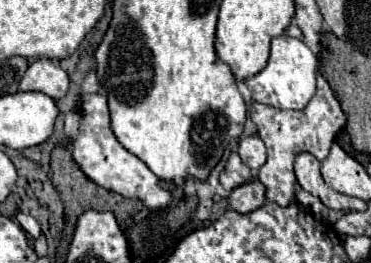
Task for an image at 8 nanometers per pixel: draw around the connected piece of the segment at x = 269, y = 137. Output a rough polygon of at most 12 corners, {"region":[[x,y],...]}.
{"region":[[327,79],[303,111],[255,103],[267,199],[295,199],[293,159],[329,154],[347,117]]}

